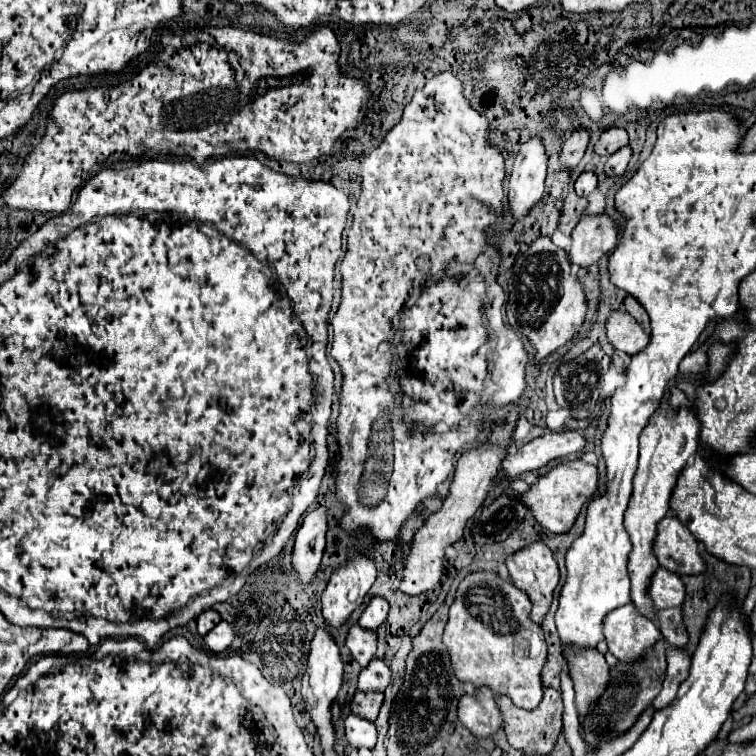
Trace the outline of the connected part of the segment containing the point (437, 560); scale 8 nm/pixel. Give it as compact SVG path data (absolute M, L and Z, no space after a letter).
M514 406L508 414L508 424L504 428L494 428L492 430L492 440L490 440L488 446L482 446L478 450L472 450L470 454L460 456L460 460L456 464L456 474L454 474L448 498L444 500L442 508L436 514L432 514L424 522L424 526L414 534L410 556L404 560L404 574L402 574L402 584L400 584L402 592L406 592L410 596L422 594L426 590L432 590L440 582L440 576L442 576L442 570L444 570L446 548L462 538L466 522L474 516L478 506L486 500L486 496L492 488L492 478L500 470L500 464L506 456L506 448L510 444L512 432L514 432L514 422L516 422L518 412L520 412L520 408Z

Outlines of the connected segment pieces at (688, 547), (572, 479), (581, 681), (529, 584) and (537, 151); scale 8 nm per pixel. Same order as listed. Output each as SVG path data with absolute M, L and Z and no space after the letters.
M666 516L658 524L658 536L654 540L654 554L662 568L674 574L702 574L706 572L706 560L700 556L698 540L678 520Z
M572 460L566 464L558 464L552 472L548 472L536 484L532 484L528 492L514 494L514 498L524 502L532 510L532 514L546 532L566 534L566 530L574 526L582 506L594 500L596 494L598 494L598 468L584 464L582 460Z
M568 648L566 658L570 662L570 676L574 680L578 714L584 718L590 708L598 704L598 698L602 698L610 680L610 668L598 650Z
M534 542L506 560L514 586L524 590L532 602L530 620L542 624L558 586L558 564L544 542Z
M540 138L526 140L516 156L510 174L510 208L516 218L528 214L528 210L542 198L544 180L548 168L548 152Z

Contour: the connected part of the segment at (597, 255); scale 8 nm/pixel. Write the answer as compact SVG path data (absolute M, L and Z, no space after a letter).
M606 212L584 214L578 226L572 230L572 248L568 250L570 262L576 266L596 264L606 252L614 250L618 230L618 222Z

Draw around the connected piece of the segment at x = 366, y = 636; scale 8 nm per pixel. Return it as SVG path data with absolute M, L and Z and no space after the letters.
M352 626L346 638L346 646L350 648L354 660L366 668L376 658L376 632L364 630L360 626Z

